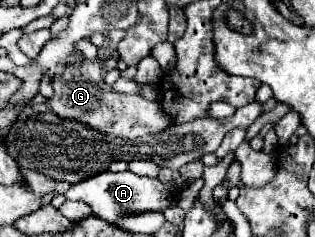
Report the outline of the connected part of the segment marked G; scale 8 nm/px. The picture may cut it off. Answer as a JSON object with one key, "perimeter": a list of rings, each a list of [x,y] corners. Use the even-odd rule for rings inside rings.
{"perimeter":[[[101,47],[95,59],[81,59],[77,67],[65,67],[65,71],[51,83],[55,93],[47,99],[47,107],[61,119],[81,119],[85,127],[93,127],[103,135],[117,135],[123,139],[137,139],[167,129],[171,121],[157,101],[147,101],[141,95],[117,93],[111,85],[105,83],[105,59],[107,55]]]}

